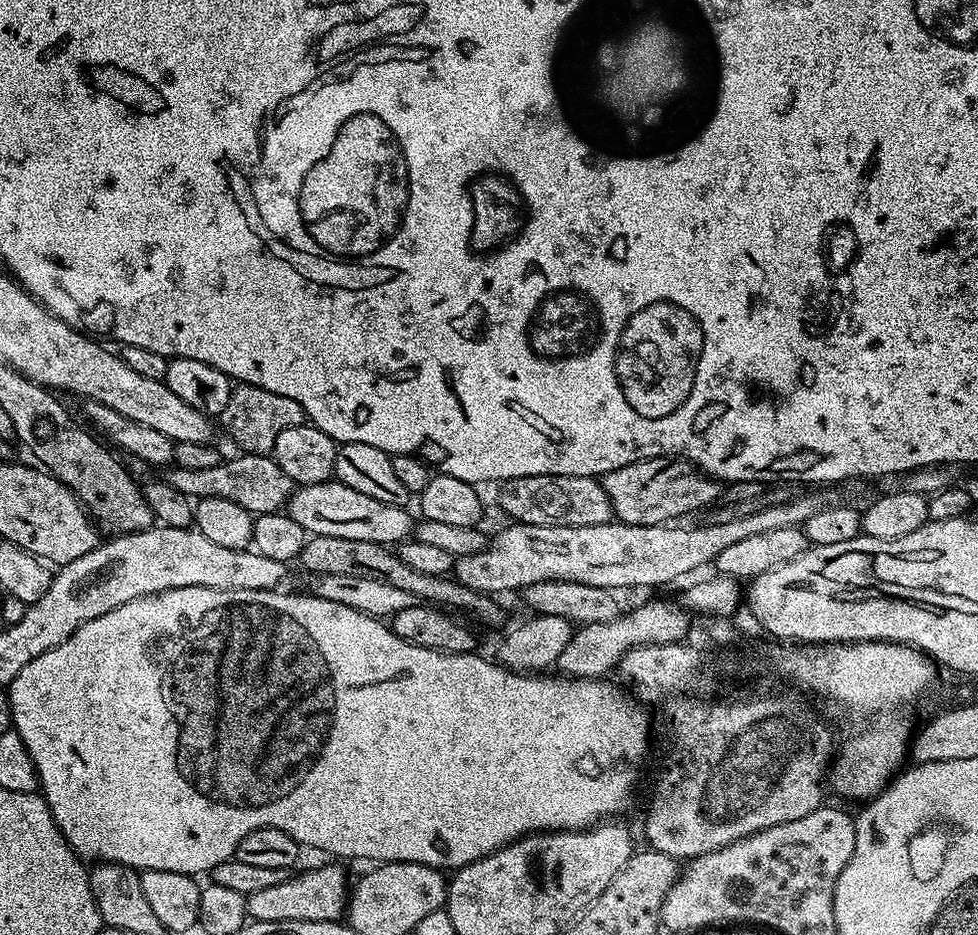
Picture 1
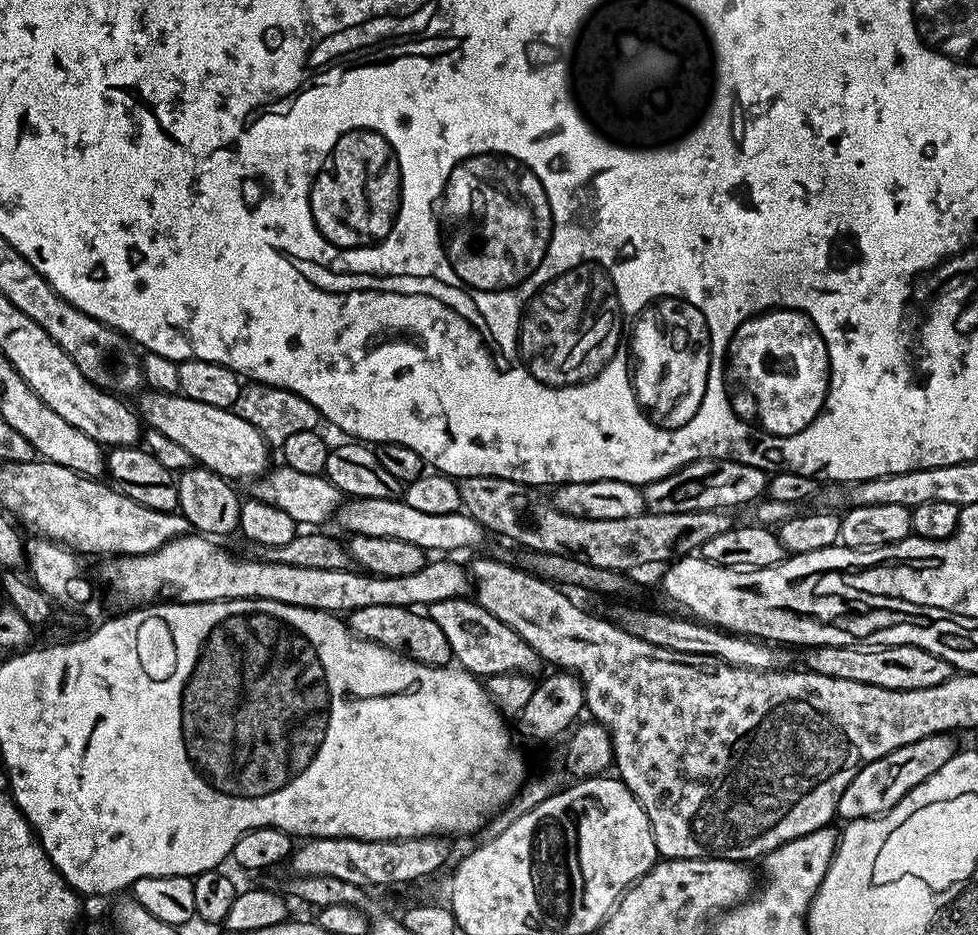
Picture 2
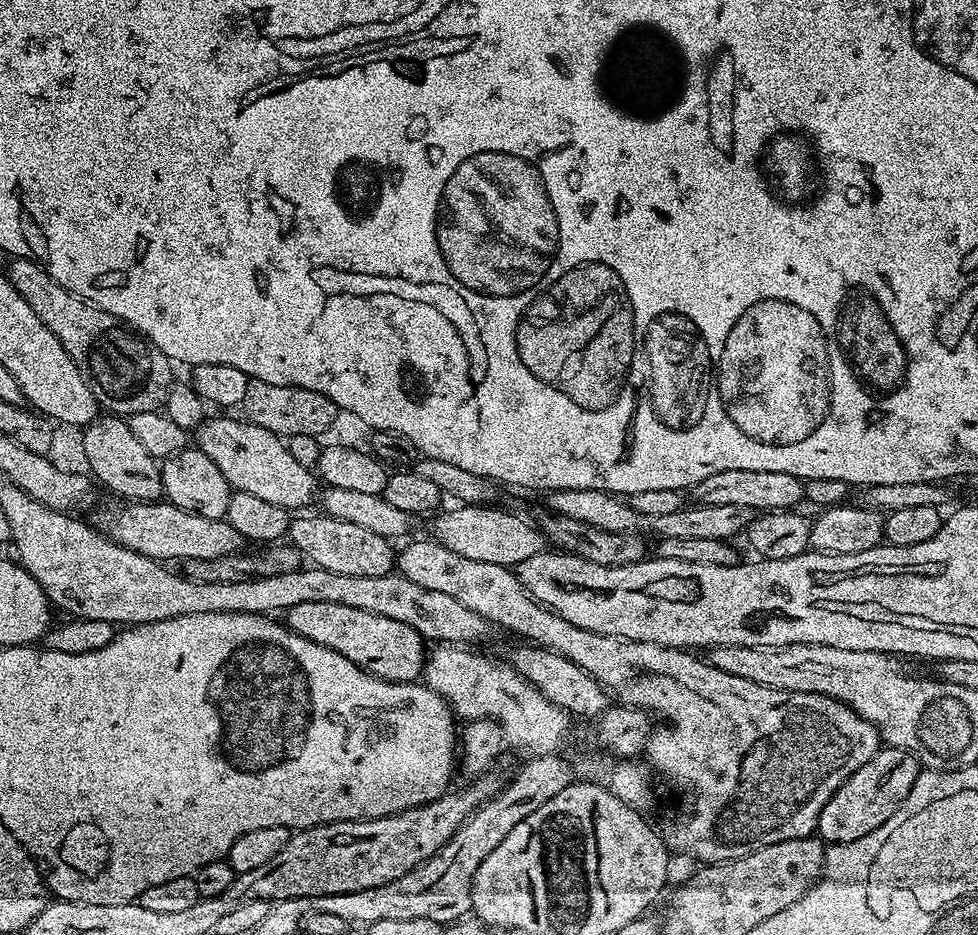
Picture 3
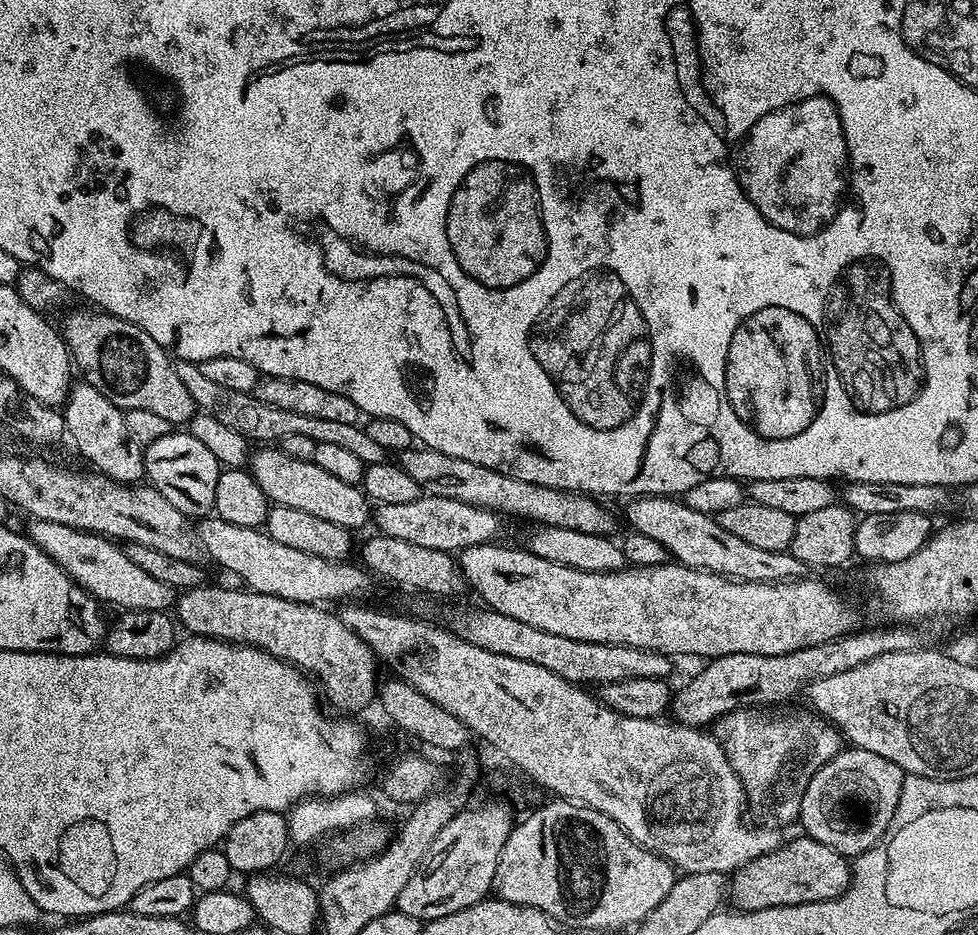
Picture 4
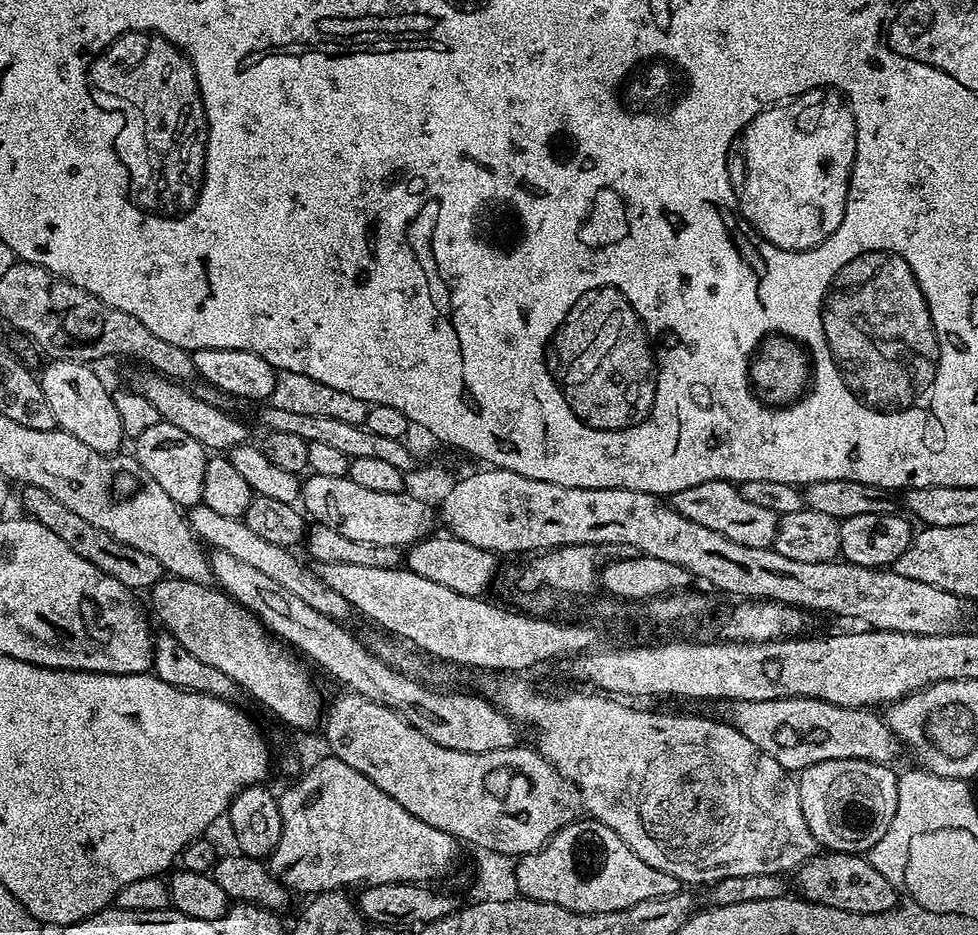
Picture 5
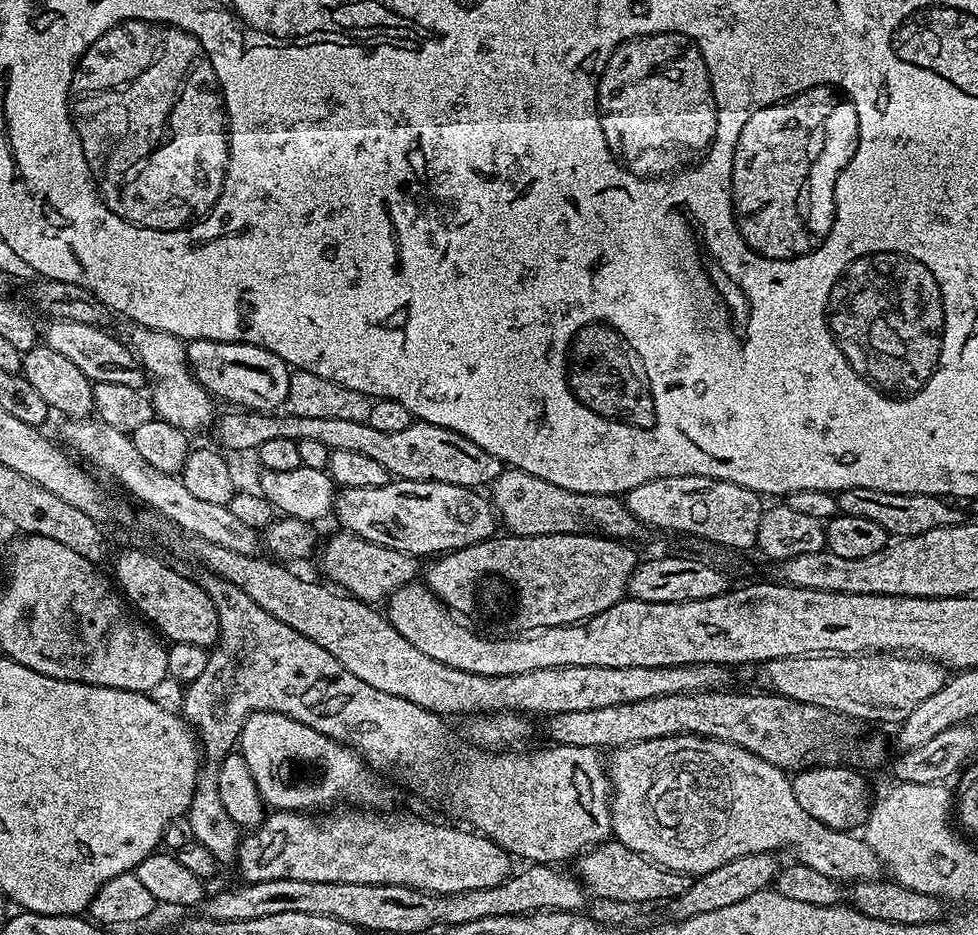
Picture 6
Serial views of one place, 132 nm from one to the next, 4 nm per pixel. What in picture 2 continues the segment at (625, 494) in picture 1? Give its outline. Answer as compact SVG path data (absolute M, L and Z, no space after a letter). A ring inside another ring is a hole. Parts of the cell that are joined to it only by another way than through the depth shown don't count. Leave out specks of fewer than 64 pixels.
M696 460L661 480L643 485L642 491L650 512L735 510L739 504L755 505L767 493L769 479L769 473L758 466L746 466L733 460Z

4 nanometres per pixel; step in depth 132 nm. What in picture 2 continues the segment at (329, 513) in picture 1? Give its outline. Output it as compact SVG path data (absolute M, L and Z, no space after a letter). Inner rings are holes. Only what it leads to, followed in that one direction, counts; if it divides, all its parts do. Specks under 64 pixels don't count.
M348 498L341 503L334 520L352 536L399 538L401 542L414 542L414 546L429 554L456 554L452 552L459 548L478 547L486 537L486 529L464 510L454 514L426 514L406 506L402 498Z

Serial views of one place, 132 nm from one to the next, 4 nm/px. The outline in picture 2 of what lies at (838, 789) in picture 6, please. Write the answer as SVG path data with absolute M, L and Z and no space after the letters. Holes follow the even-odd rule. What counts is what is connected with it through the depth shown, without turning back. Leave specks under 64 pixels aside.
M946 732L930 734L926 738L918 738L918 742L910 742L910 746L890 750L890 754L878 758L878 762L865 764L858 774L854 774L854 782L842 790L842 798L838 798L836 807L837 817L847 822L890 811L899 800L906 798L906 794L910 794L910 790L914 790L914 786L918 786L918 782L926 782L930 774L935 774L941 766L950 762L950 758L956 756L958 745L954 737Z

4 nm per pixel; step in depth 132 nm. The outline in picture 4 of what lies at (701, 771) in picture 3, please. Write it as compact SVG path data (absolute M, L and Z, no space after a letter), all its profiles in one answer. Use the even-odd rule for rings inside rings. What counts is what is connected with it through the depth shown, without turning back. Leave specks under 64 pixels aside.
M379 534L359 545L359 563L368 571L397 584L400 588L413 588L416 592L425 592L428 596L452 596L455 592L465 591L464 575L460 572L457 557L451 552L430 550L427 546L414 546L414 542L402 542L402 538L390 538ZM759 707L740 708L736 712L727 712L725 716L720 717L714 724L714 735L720 741L720 745L724 747L726 758L730 762L730 766L734 766L736 777L742 782L744 787L745 797L749 801L752 800L760 808L765 808L770 815L776 820L781 820L782 823L788 824L799 821L800 807L802 806L802 794L806 794L806 786L810 786L810 778L814 778L814 774L818 774L818 770L822 770L822 766L826 766L826 762L830 762L842 750L842 737L839 728L835 724L829 724L823 716L816 715L815 711L807 710L808 712L784 712L781 716L775 716L775 711L761 710Z

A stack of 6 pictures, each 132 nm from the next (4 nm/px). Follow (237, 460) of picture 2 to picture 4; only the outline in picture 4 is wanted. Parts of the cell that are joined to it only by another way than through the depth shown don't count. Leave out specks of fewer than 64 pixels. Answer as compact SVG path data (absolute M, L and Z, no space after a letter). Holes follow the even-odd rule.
M260 446L251 453L250 471L258 486L262 486L262 494L266 494L273 505L294 506L294 510L306 510L306 514L326 518L326 522L334 522L334 526L349 530L357 530L367 520L369 523L370 501L363 491L355 484L326 474L326 470L313 460L290 458L290 454L283 452L279 446Z

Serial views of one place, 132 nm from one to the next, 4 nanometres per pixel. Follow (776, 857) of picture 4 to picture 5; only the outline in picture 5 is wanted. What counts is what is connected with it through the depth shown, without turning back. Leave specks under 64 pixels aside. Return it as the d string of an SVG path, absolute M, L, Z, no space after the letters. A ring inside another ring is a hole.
M821 851L795 869L795 876L796 888L800 891L797 892L799 899L809 900L811 904L830 906L834 910L846 910L850 914L882 914L891 912L898 904L897 889L888 881L888 878L883 877L867 858L854 852Z

